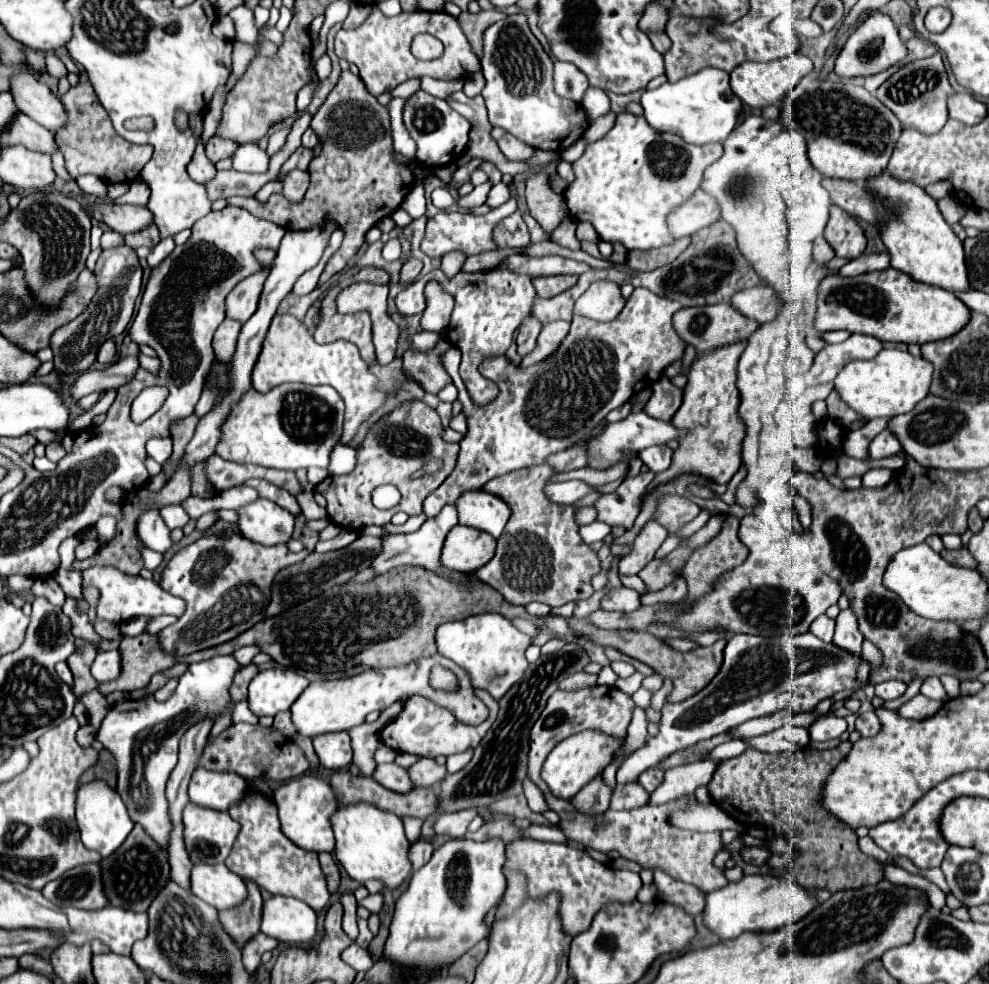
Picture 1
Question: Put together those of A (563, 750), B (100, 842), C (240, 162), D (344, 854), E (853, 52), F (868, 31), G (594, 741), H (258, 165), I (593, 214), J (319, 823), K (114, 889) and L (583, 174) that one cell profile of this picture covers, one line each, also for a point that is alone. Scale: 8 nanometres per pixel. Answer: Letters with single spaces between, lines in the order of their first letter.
A G
B
C H
D
E F
I L
J
K

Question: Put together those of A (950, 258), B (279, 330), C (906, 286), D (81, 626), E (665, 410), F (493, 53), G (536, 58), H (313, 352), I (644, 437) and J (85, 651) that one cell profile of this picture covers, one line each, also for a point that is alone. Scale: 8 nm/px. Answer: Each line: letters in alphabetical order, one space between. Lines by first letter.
A
B H
C
D
E
F G
I
J

